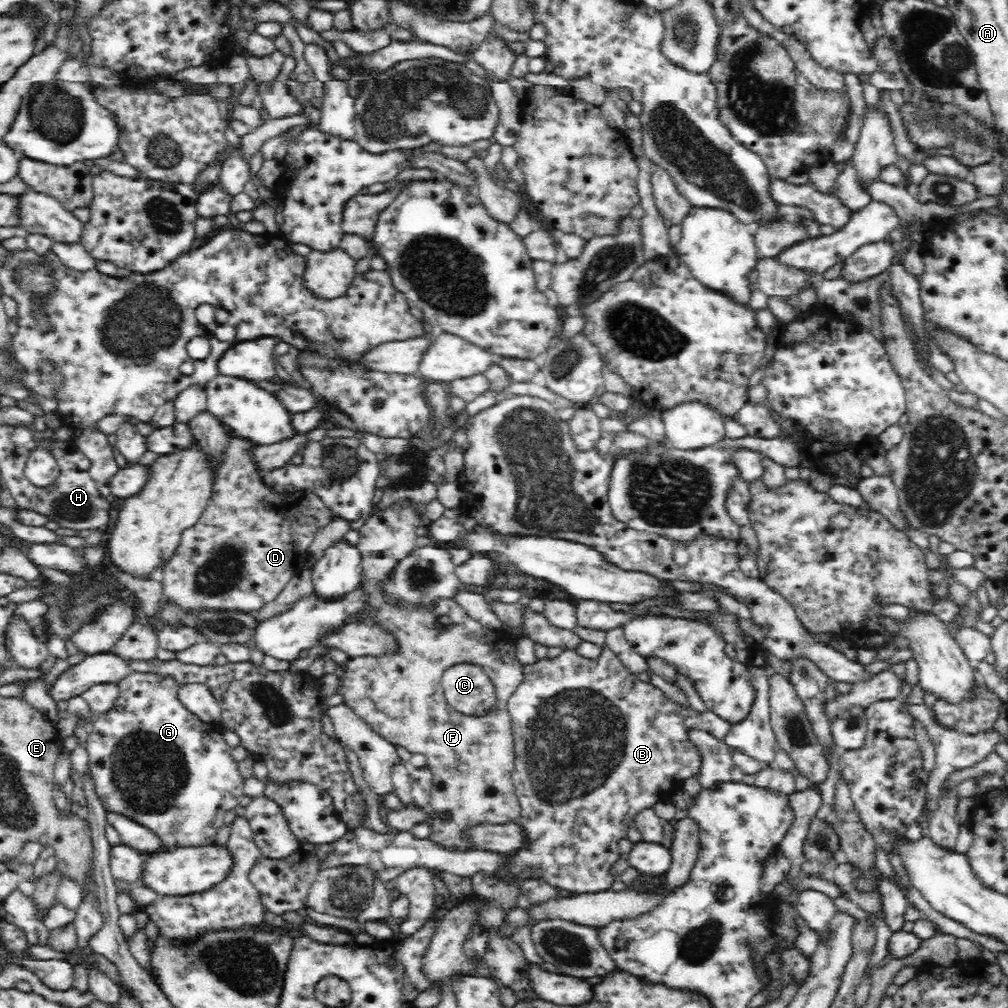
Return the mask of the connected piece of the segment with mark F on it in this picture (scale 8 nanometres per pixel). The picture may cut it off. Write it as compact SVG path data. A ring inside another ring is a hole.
M410 500L394 502L384 510L372 512L358 530L356 550L361 556L362 576L359 586L364 603L363 617L370 624L383 630L393 638L394 650L386 650L380 655L365 654L351 657L344 666L342 677L345 705L350 707L375 733L385 738L390 744L404 746L412 754L424 754L432 771L433 787L430 791L429 808L434 813L430 824L432 840L444 847L474 849L469 842L461 838L461 832L468 825L489 822L490 824L514 823L521 813L519 800L513 785L515 764L515 746L511 718L507 711L508 697L514 692L524 678L525 667L516 656L518 636L508 631L494 630L478 620L474 620L453 598L438 598L430 604L407 602L395 598L386 590L386 582L392 580L398 562L416 550L416 529L426 524L417 506ZM472 662L480 665L486 675L492 679L496 689L496 705L482 716L470 716L459 713L452 708L444 697L441 678L443 672L453 664Z

